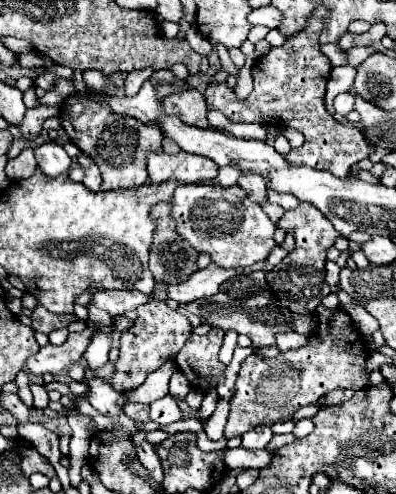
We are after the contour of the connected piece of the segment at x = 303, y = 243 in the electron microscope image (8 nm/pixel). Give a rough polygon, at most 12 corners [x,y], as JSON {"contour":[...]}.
{"contour":[[307,202],[277,228],[297,246],[267,282],[281,306],[309,314],[331,292],[327,248],[339,232]]}

